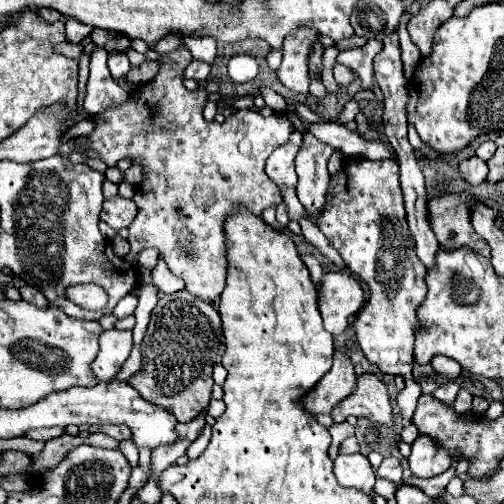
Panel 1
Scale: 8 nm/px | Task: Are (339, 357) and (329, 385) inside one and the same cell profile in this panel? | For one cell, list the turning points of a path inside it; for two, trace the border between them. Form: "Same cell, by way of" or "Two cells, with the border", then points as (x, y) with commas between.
Same cell, by way of (339, 372)

